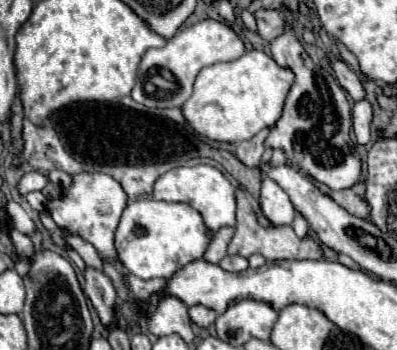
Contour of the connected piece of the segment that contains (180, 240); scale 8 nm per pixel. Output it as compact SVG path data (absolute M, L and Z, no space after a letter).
M137 199L131 201L121 215L115 233L115 247L123 267L129 273L141 279L153 279L153 277L171 279L187 263L203 257L213 235L215 233L209 231L209 227L205 227L201 213L189 207L187 203Z

